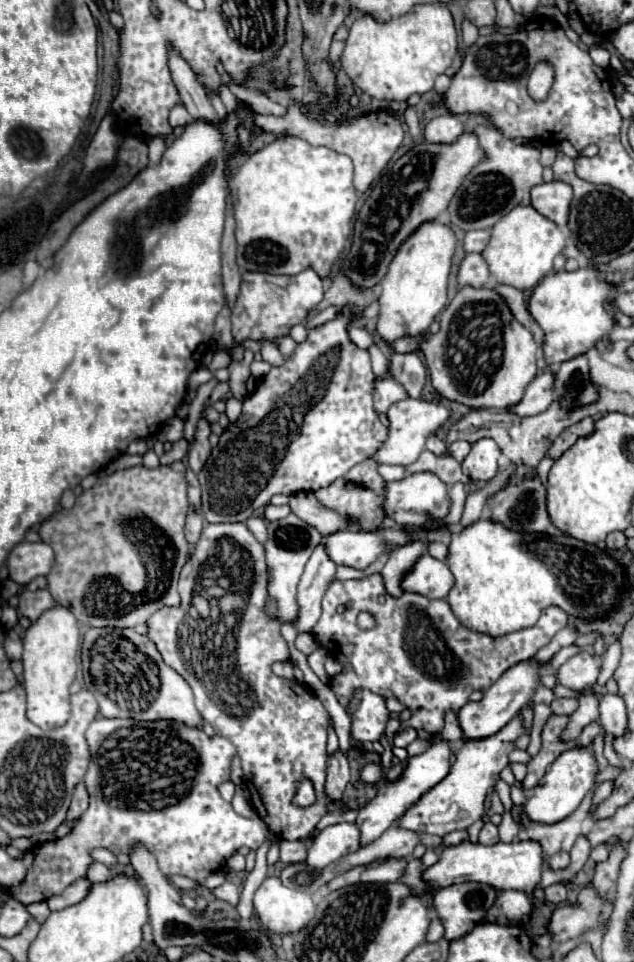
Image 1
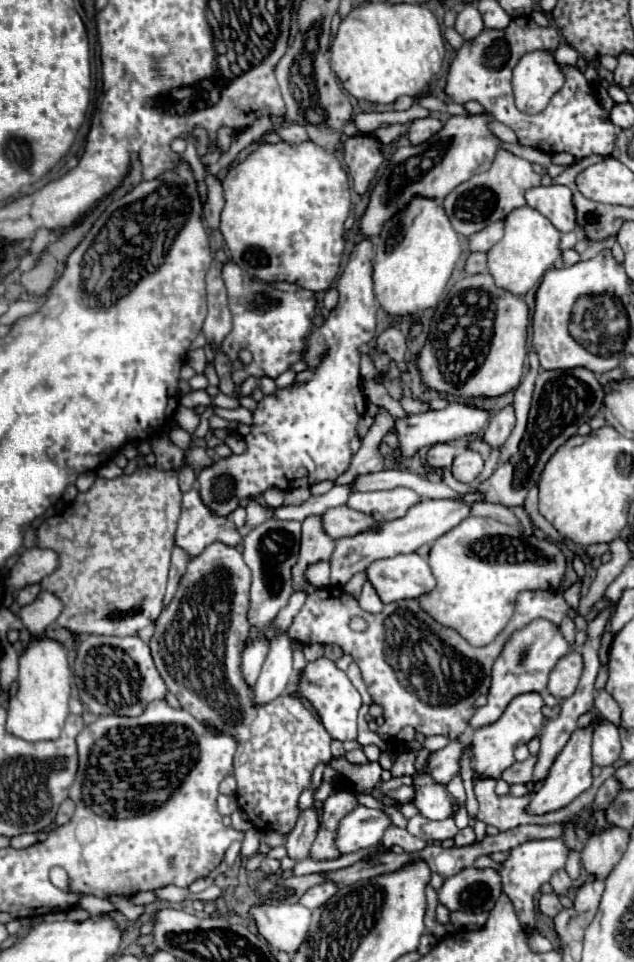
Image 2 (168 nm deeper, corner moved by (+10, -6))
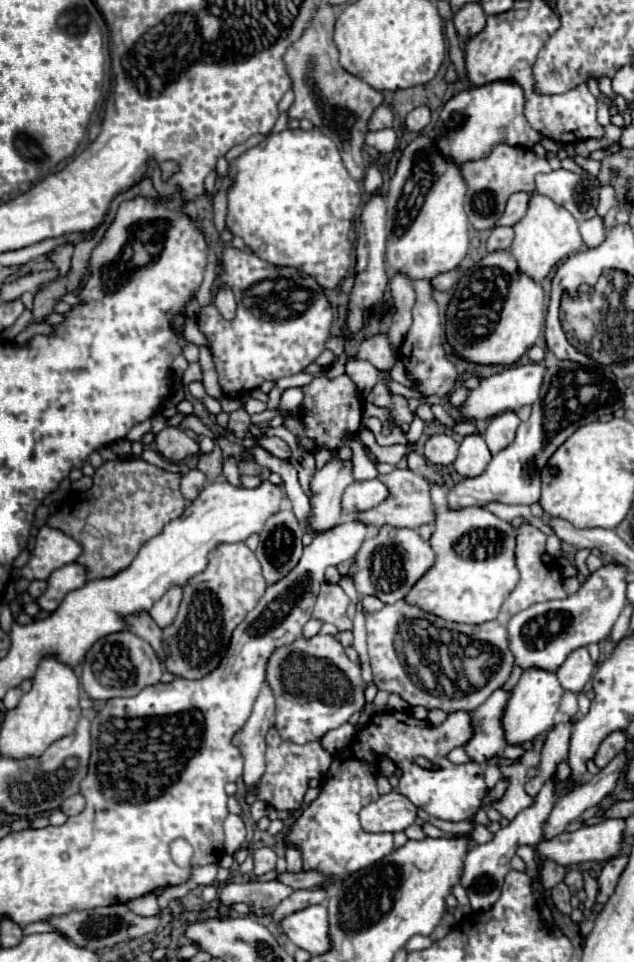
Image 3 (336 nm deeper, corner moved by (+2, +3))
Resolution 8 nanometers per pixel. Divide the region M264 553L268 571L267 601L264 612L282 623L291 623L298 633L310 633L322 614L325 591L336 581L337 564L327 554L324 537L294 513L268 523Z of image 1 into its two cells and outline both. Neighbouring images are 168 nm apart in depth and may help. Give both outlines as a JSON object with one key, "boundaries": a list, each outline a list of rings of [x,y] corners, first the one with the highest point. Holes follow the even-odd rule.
{"boundaries":[[[[294,513],[277,521],[270,521],[268,531],[267,540],[263,544],[268,571],[267,601],[264,612],[279,621],[279,624],[291,623],[295,627],[300,609],[297,591],[301,574],[315,546],[324,542],[324,537],[315,527],[299,519]]],[[[324,542],[318,543],[312,551],[301,574],[298,585],[299,604],[298,633],[310,633],[322,614],[322,599],[325,591],[336,581],[337,564],[327,554]]]]}

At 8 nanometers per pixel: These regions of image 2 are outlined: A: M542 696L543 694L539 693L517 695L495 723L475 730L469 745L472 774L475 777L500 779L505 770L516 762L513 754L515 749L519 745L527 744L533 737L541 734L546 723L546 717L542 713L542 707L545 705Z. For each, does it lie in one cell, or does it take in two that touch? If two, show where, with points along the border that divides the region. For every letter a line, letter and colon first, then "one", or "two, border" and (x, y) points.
A: one

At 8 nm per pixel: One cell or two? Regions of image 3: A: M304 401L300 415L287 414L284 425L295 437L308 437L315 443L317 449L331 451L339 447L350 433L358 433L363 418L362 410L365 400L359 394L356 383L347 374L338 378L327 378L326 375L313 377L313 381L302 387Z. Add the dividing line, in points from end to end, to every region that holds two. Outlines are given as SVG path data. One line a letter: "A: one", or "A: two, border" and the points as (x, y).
A: one

